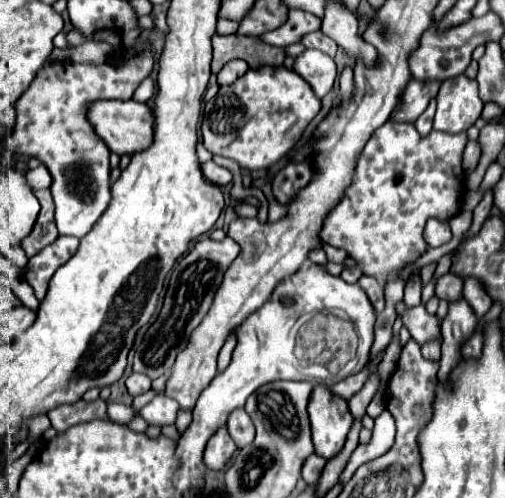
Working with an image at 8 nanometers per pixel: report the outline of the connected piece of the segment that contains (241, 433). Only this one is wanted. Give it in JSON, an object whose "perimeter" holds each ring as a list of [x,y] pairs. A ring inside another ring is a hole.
{"perimeter":[[[235,409],[233,413],[229,413],[227,429],[239,449],[247,447],[255,439],[255,427],[253,427],[249,415],[245,413],[245,409]]]}

